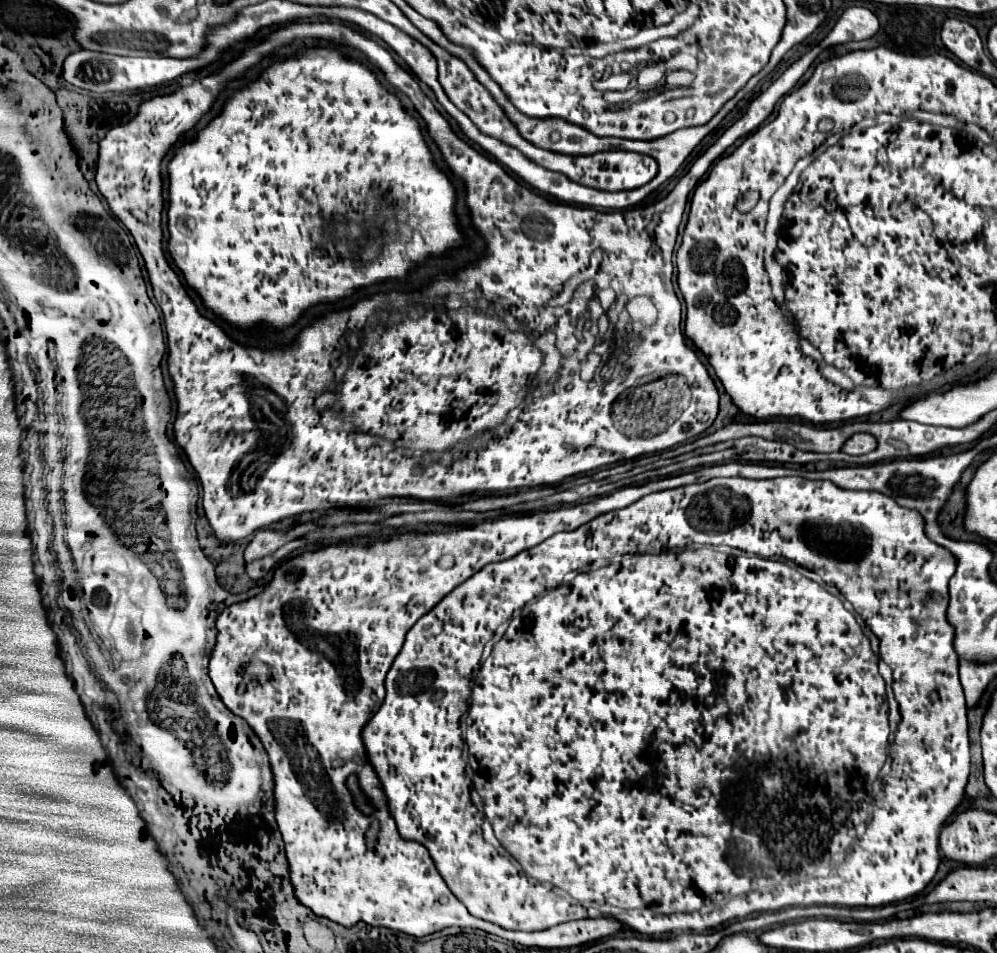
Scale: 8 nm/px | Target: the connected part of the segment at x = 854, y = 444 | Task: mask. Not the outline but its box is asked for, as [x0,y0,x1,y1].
[840,432,876,454]

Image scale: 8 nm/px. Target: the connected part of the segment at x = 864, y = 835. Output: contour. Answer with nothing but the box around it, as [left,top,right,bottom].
[362,478,970,934]

